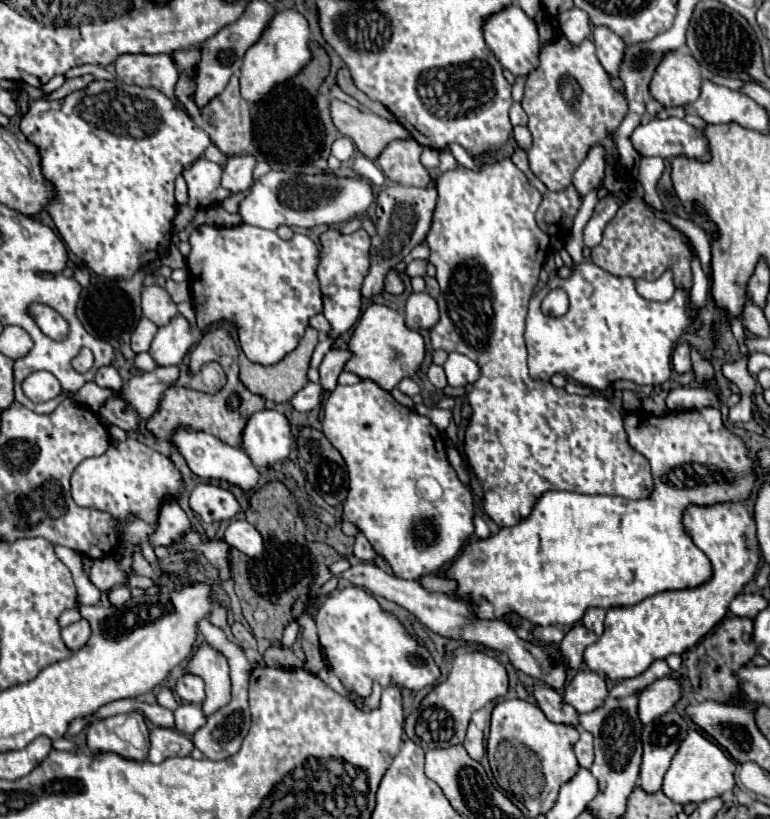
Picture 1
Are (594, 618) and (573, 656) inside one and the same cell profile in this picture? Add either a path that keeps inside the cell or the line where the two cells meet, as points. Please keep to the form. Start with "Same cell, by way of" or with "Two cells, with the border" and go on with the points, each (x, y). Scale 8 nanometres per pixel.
Two cells, with the border (581, 623), (586, 628), (588, 628), (588, 630), (592, 630), (592, 632), (595, 632), (596, 636), (599, 637)

